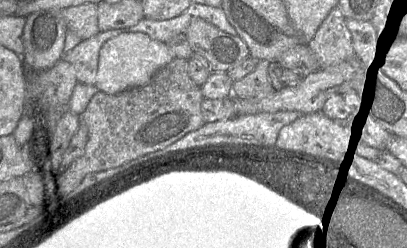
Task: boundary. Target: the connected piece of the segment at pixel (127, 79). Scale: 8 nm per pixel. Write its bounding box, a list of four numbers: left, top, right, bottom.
[96,31,176,94]

